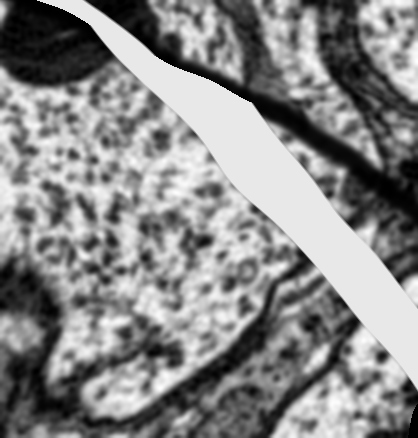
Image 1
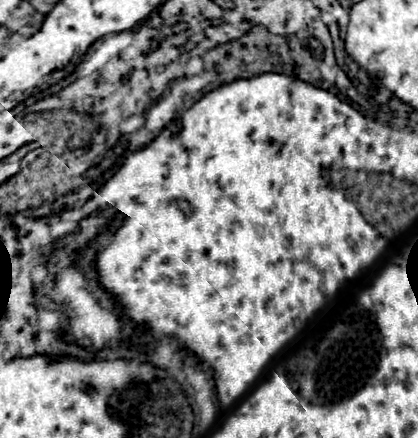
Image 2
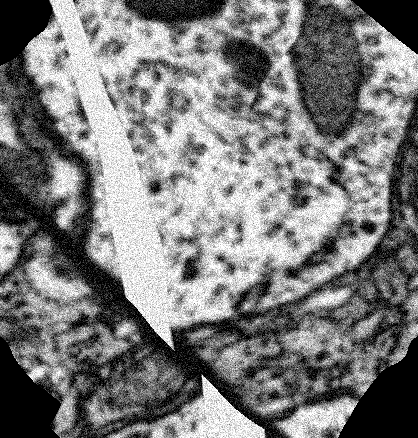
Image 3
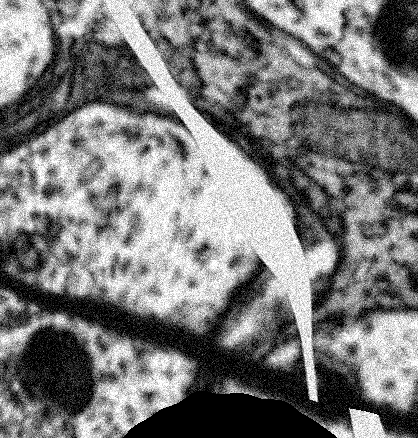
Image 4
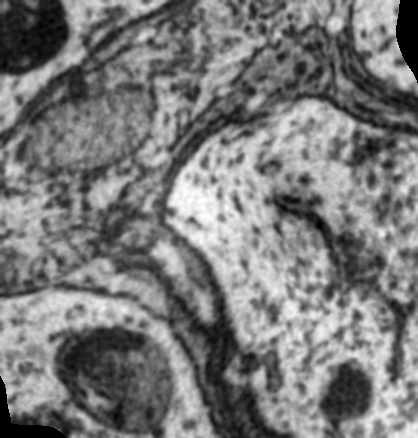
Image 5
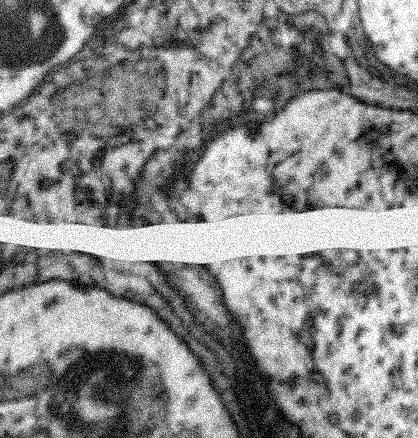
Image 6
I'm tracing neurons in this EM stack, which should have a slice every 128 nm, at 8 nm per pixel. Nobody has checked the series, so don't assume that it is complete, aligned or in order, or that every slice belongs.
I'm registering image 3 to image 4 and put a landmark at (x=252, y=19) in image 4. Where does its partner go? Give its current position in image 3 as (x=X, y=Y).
(x=340, y=391)

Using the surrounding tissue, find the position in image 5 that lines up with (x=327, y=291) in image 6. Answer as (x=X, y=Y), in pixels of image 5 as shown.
(x=330, y=286)

